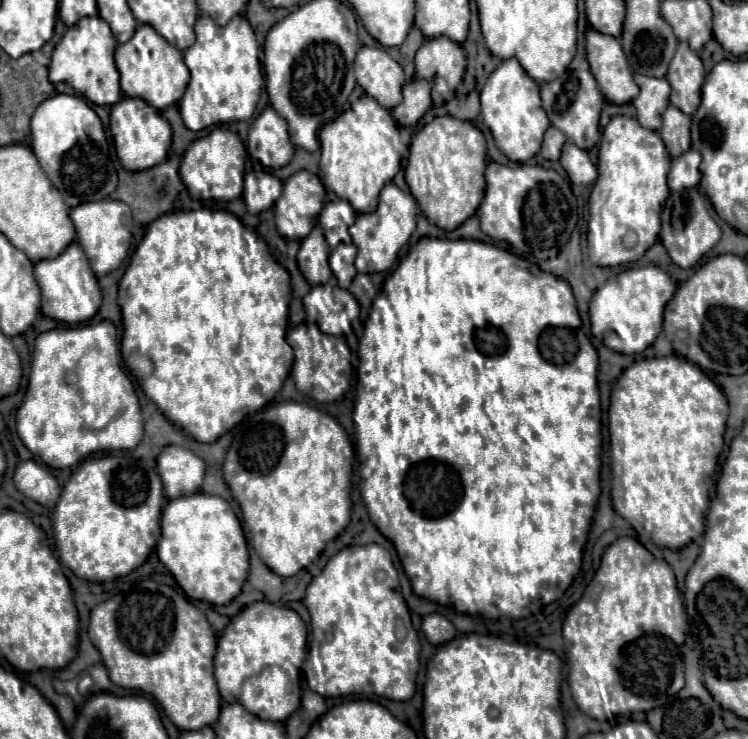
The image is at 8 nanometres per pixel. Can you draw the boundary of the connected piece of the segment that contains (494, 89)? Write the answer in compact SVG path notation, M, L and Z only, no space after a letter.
M517 59L503 61L487 79L481 91L481 115L485 125L491 129L497 149L509 159L517 163L525 163L543 143L543 133L549 127L547 113L541 107L539 85L523 71Z

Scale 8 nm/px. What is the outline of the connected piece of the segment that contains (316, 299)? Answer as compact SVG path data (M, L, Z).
M335 279L313 287L303 297L303 307L306 322L319 325L323 333L355 337L351 321L359 317L359 303L349 291L337 287Z

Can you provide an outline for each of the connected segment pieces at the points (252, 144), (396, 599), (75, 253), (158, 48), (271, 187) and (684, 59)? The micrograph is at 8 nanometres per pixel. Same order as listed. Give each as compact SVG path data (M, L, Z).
M267 107L249 127L249 139L247 139L247 151L253 159L261 161L269 169L285 167L295 147L289 141L287 133L287 121L275 113L275 109Z
M377 543L345 547L335 553L321 575L317 575L303 599L310 615L307 656L302 673L311 690L324 697L377 695L393 701L407 701L415 695L419 671L419 637L411 625L409 609L399 591L398 573L389 551Z
M73 241L57 259L43 259L35 263L35 279L41 287L41 311L43 315L63 323L89 321L101 305L101 289L95 275L89 269L83 249Z
M151 25L137 27L135 35L127 43L121 43L117 47L115 65L121 75L123 93L151 103L151 107L155 107L157 111L165 111L167 107L179 103L189 79L181 51L177 47L171 47Z
M251 171L244 178L243 200L249 213L261 213L275 205L281 195L281 181L265 171Z
M685 41L679 43L677 53L669 65L667 81L671 83L671 103L685 115L693 115L701 103L701 85L705 81L705 69L697 53L689 49Z

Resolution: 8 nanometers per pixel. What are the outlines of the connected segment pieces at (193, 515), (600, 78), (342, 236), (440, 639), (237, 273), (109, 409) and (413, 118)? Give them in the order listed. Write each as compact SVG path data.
M193 493L167 503L161 519L157 555L187 597L213 605L231 603L241 593L249 573L249 551L239 519L225 499L207 493Z
M591 29L587 31L585 47L591 73L595 75L605 99L615 105L633 101L635 95L639 95L639 87L633 81L633 71L623 55L621 43L611 35Z
M337 199L324 205L319 216L319 222L331 248L335 248L340 243L352 243L348 229L353 225L355 219L355 211L345 200Z
M433 613L433 615L423 617L421 629L423 629L423 633L425 633L425 637L427 637L427 641L431 645L443 645L443 643L451 641L457 635L457 631L451 625L451 621L445 619L439 613Z
M213 209L167 213L147 227L143 241L131 255L129 267L119 283L119 305L123 311L123 325L125 325L125 333L121 341L123 361L131 371L135 371L137 381L141 383L141 389L145 391L145 395L157 403L157 407L173 425L181 427L187 435L191 435L199 443L213 443L217 437L233 429L245 415L267 405L283 387L283 381L289 375L293 365L293 349L285 341L289 299L291 299L291 285L289 285L287 269L275 263L275 259L267 249L267 243L261 237L249 233L247 227L233 213L213 211Z
M107 321L67 329L51 329L41 333L35 341L27 393L21 407L17 409L17 435L25 447L47 467L67 469L95 451L135 449L143 437L139 399L131 379L121 369L121 363L107 363L107 359L99 359L99 355L95 355L95 347L99 347L99 335L103 335L103 331L107 331Z
M413 79L403 87L403 101L391 109L399 125L415 127L417 121L431 107L431 87L425 79Z

